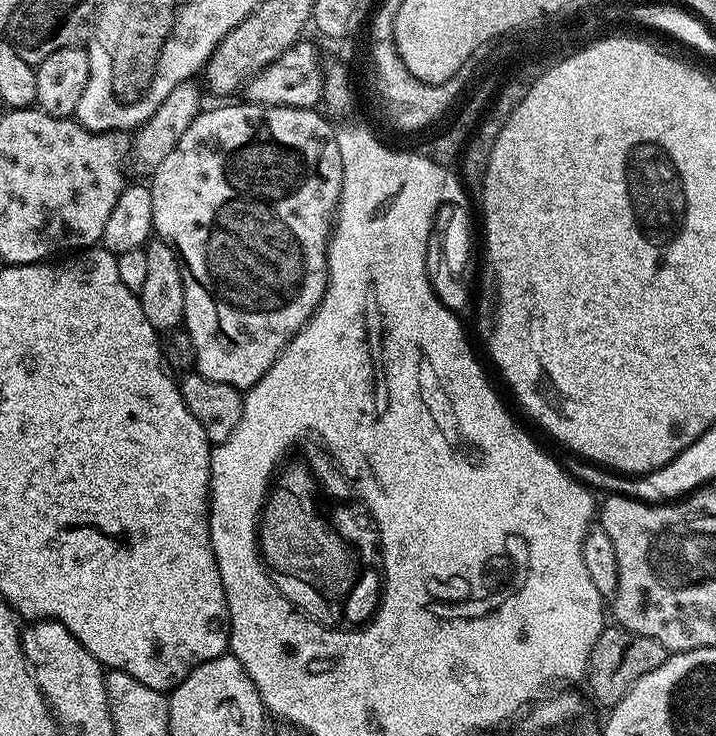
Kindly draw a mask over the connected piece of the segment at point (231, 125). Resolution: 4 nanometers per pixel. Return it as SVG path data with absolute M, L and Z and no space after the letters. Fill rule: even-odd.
M243 103L228 104L225 108L212 108L209 112L208 109L201 111L200 115L194 118L194 122L190 122L190 126L186 126L186 134L182 134L182 138L178 138L178 146L174 146L174 150L170 150L170 154L166 154L166 159L163 160L162 166L158 166L158 170L152 173L150 177L150 198L154 205L153 233L155 233L159 240L170 245L176 251L178 259L180 259L182 282L184 283L183 327L190 334L190 338L194 342L194 350L196 351L195 371L206 378L210 378L214 382L226 382L226 386L234 386L241 390L247 390L253 388L267 374L270 366L274 366L274 362L284 353L286 345L304 329L304 323L315 314L316 307L322 302L324 291L328 285L328 242L332 234L336 203L340 200L340 187L342 186L342 154L338 150L334 128L328 125L326 117L319 116L319 111L316 108L287 108L286 106L270 106L269 104Z

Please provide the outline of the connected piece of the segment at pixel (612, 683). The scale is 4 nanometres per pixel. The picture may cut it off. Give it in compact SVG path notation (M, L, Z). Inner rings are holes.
M619 626L605 627L604 632L594 642L594 650L590 650L590 662L586 673L586 685L592 691L592 696L604 707L610 710L642 678L642 674L650 674L650 670L658 670L662 662L668 659L670 653L662 646L662 642L654 642L654 638L646 638L642 634L634 634Z

